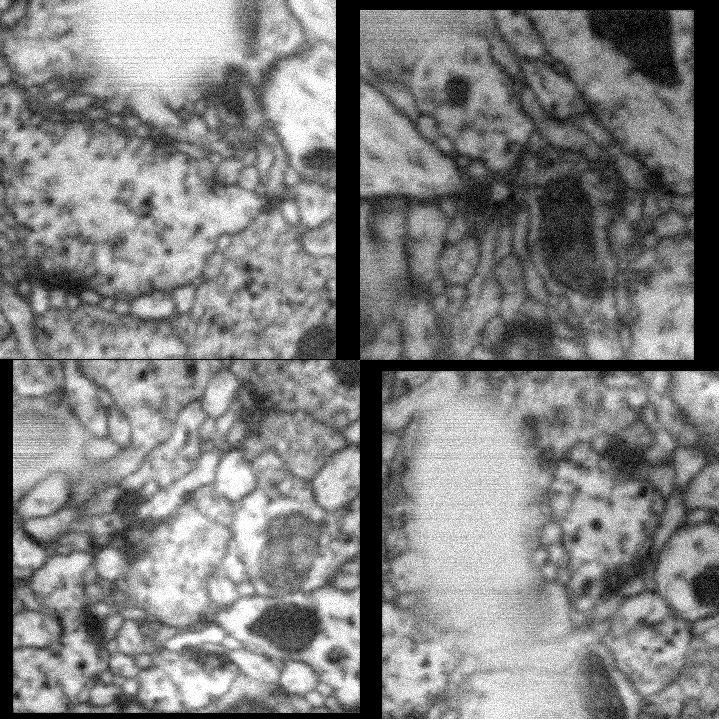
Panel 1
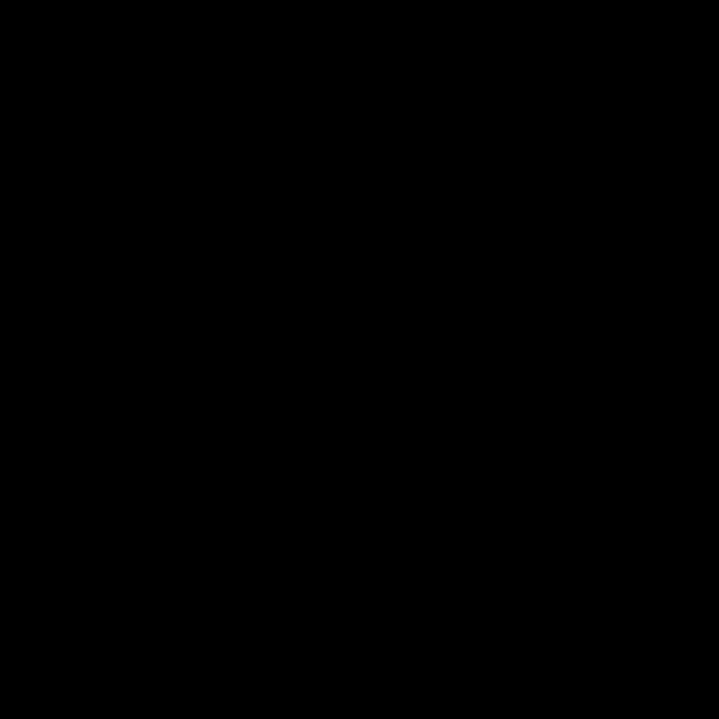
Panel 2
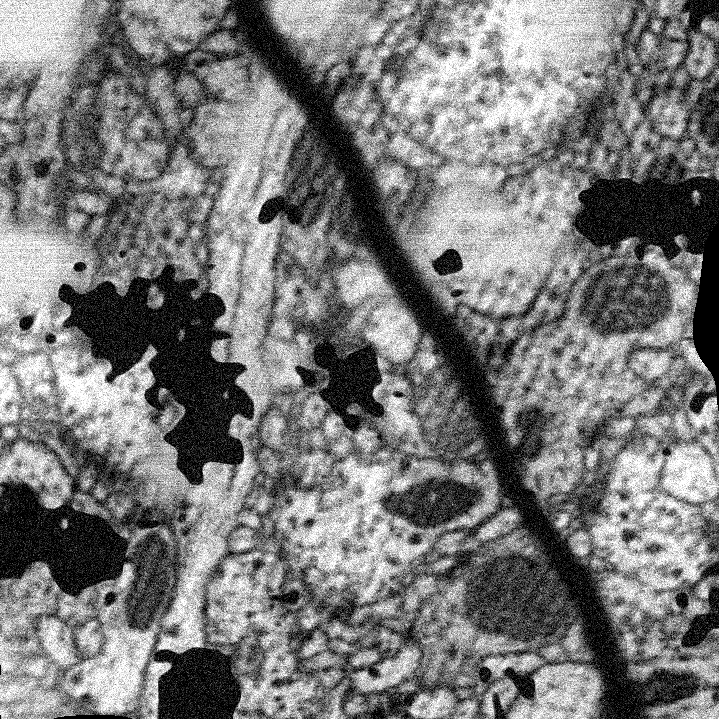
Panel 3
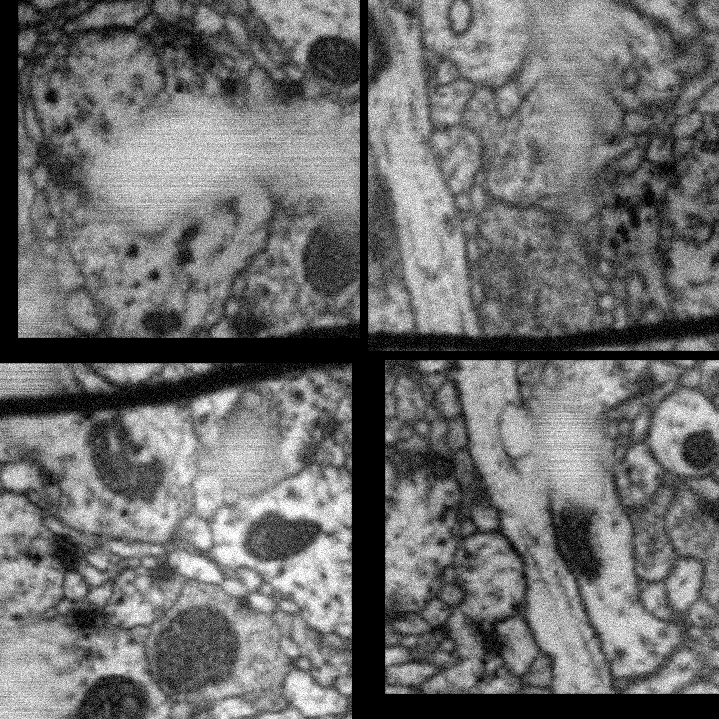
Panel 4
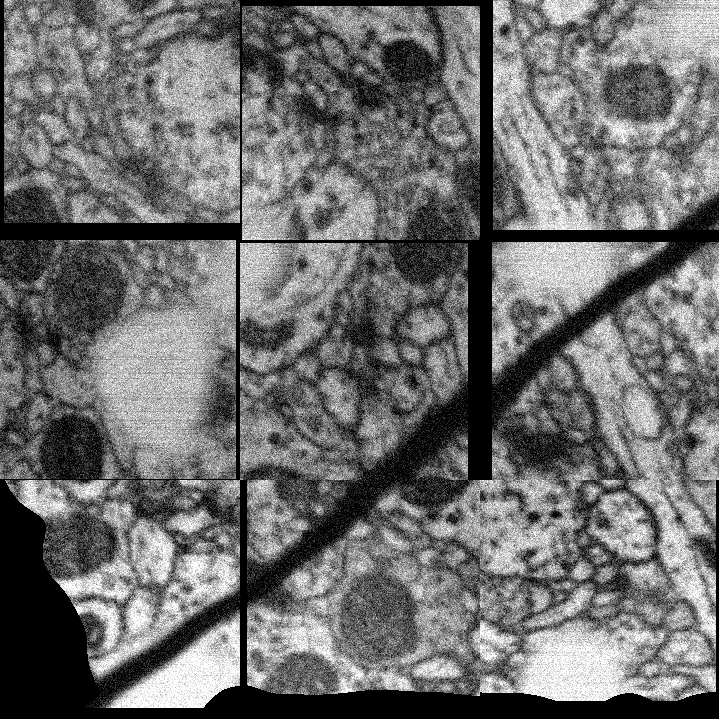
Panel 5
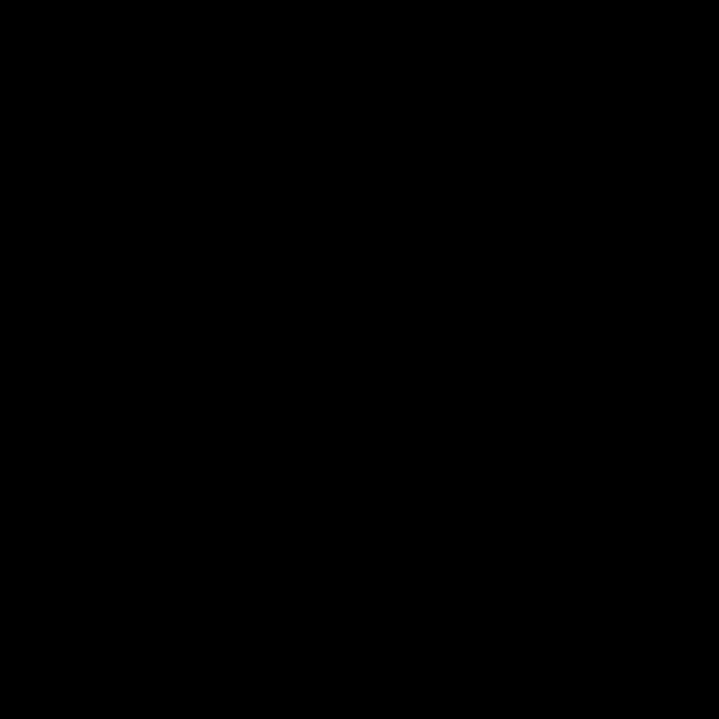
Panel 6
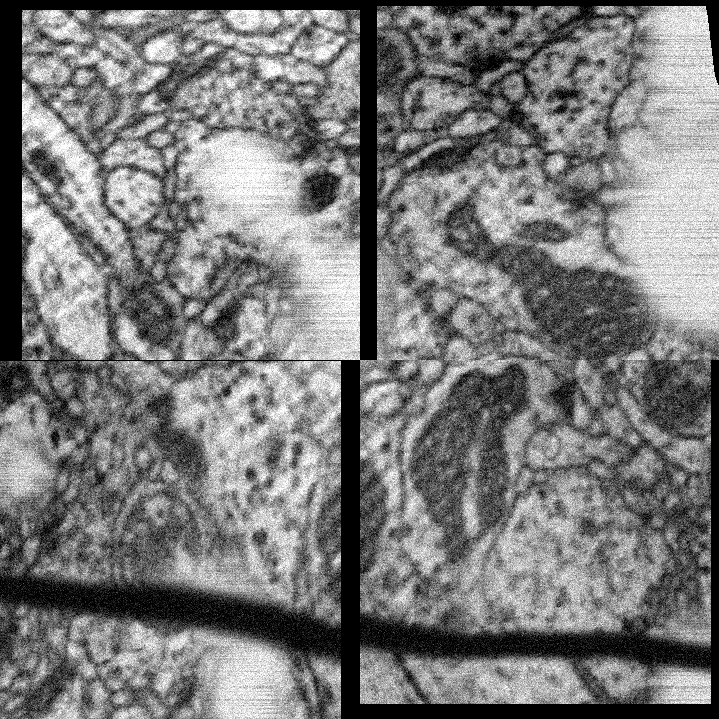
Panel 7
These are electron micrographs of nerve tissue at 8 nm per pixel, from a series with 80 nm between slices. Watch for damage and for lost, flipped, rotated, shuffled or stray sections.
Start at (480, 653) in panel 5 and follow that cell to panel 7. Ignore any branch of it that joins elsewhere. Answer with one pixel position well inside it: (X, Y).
(286, 67)

